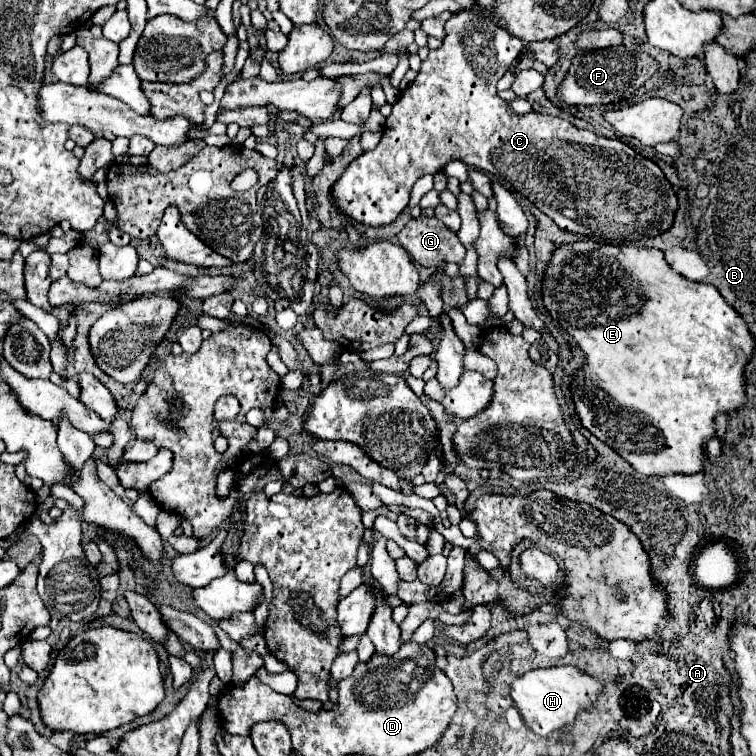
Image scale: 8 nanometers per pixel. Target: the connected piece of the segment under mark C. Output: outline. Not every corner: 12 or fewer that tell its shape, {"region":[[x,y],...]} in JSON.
{"region":[[445,22],[337,208],[385,226],[449,160],[509,182],[567,232],[665,232],[655,162],[497,80],[523,42]]}

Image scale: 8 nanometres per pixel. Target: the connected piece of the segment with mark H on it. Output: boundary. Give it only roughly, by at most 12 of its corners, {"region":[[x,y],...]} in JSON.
{"region":[[575,666],[511,682],[525,726],[547,736],[573,724],[601,692]]}

